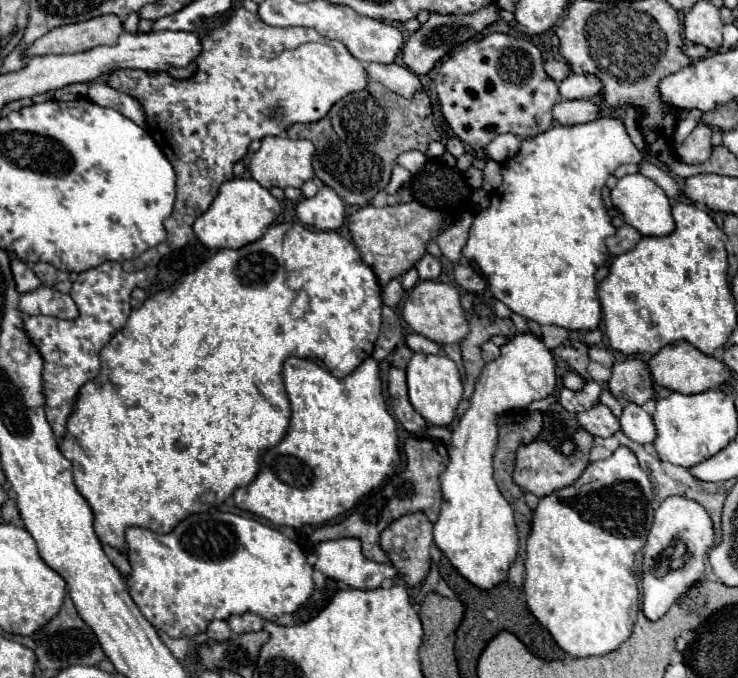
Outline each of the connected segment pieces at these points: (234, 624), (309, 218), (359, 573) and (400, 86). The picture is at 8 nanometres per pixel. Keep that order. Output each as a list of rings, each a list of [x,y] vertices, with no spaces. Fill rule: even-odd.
[[[246,612],[246,614],[240,614],[240,616],[230,616],[228,618],[228,624],[230,628],[236,632],[236,634],[244,634],[244,632],[258,632],[262,626],[264,626],[264,618],[258,616],[258,614],[252,614],[252,612]]]
[[[320,186],[314,198],[304,198],[296,206],[299,222],[316,230],[338,230],[344,224],[344,202],[330,188]]]
[[[352,538],[320,542],[316,548],[316,556],[318,556],[318,560],[314,564],[316,570],[320,570],[324,576],[328,576],[332,580],[340,580],[340,582],[348,584],[350,588],[358,588],[358,590],[376,590],[376,588],[388,584],[396,574],[394,564],[378,564],[378,562],[368,560],[362,554],[360,540],[352,540]]]
[[[368,64],[368,76],[404,98],[412,98],[418,90],[422,90],[418,76],[400,64]]]

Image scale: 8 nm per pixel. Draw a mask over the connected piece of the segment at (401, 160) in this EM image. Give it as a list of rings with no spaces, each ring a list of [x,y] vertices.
[[[408,150],[408,152],[398,156],[398,164],[408,168],[410,172],[418,172],[426,164],[426,156],[422,152],[418,152],[418,150]]]

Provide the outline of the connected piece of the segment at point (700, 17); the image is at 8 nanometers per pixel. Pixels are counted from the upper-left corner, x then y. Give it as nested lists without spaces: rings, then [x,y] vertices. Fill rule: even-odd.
[[[698,2],[684,18],[684,36],[694,44],[716,50],[722,46],[722,26],[718,8],[710,2]]]

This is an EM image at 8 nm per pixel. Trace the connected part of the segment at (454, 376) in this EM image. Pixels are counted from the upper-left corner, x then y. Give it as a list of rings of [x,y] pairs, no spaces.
[[[414,354],[406,366],[406,376],[408,396],[416,412],[434,426],[448,426],[456,416],[458,402],[462,400],[462,378],[456,364],[444,354]]]

